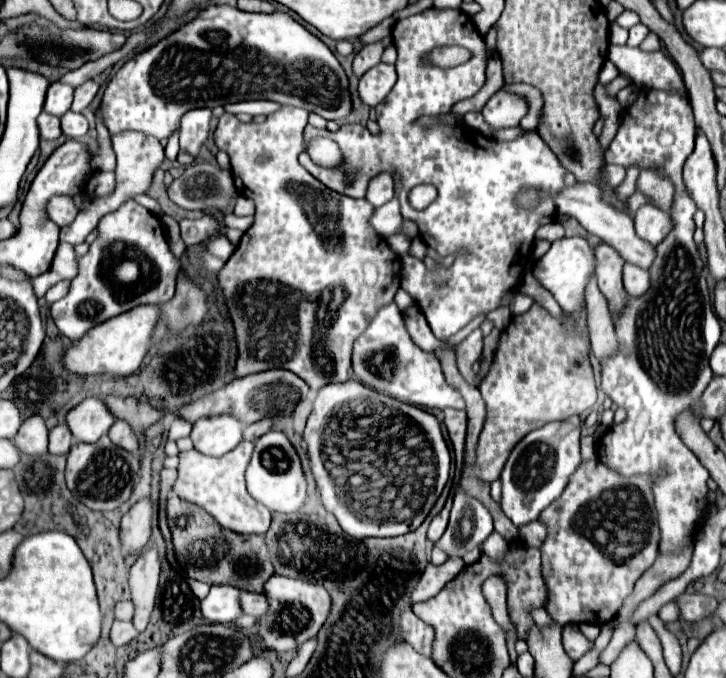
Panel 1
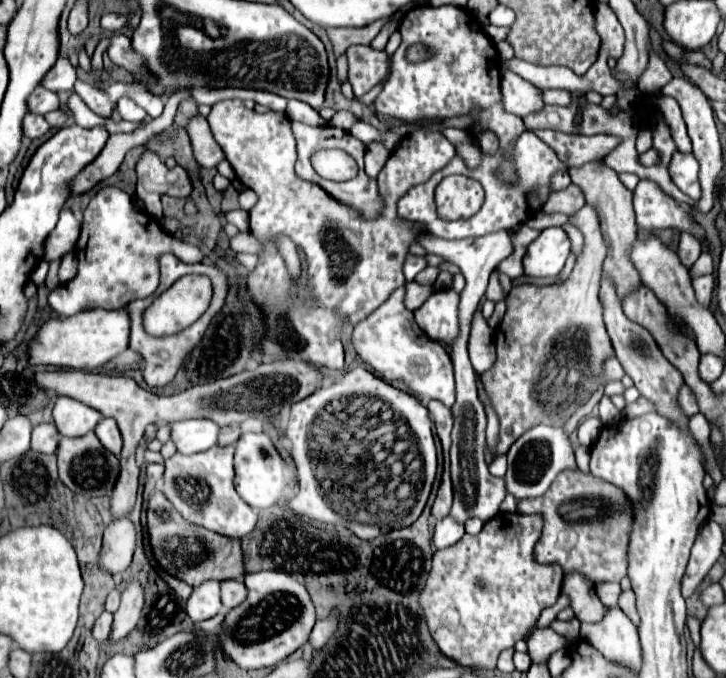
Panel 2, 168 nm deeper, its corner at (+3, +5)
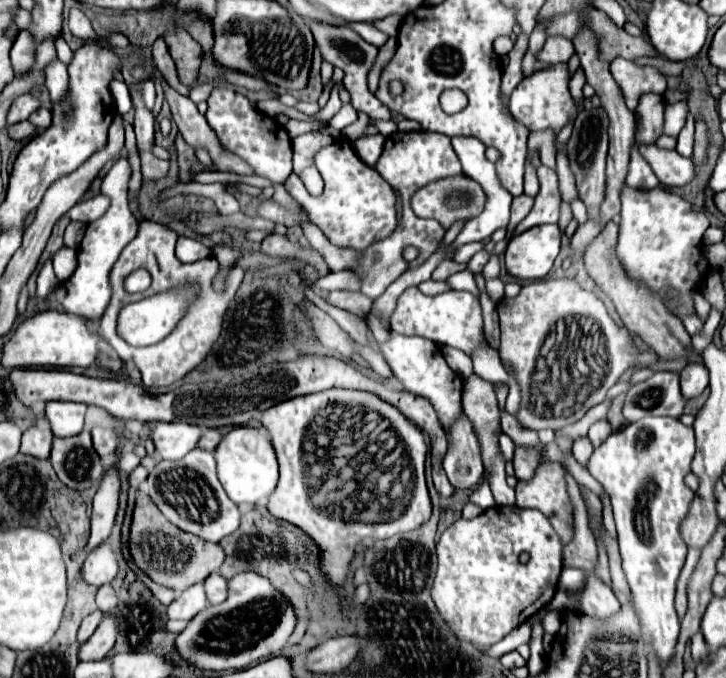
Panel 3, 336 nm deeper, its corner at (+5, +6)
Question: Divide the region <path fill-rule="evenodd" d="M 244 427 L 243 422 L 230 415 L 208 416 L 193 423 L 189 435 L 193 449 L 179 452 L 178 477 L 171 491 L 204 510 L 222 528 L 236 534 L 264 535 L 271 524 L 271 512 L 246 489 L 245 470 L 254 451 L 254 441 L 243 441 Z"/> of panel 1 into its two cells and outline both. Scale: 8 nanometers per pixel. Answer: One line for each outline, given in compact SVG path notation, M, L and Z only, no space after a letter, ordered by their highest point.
M230 415L208 416L193 423L189 437L193 450L207 456L222 456L243 441L245 424Z
M240 441L238 446L222 456L207 456L198 450L179 452L178 477L171 491L180 499L191 502L204 510L222 526L244 535L264 535L271 524L271 512L254 500L246 489L245 470L254 451L254 441Z

